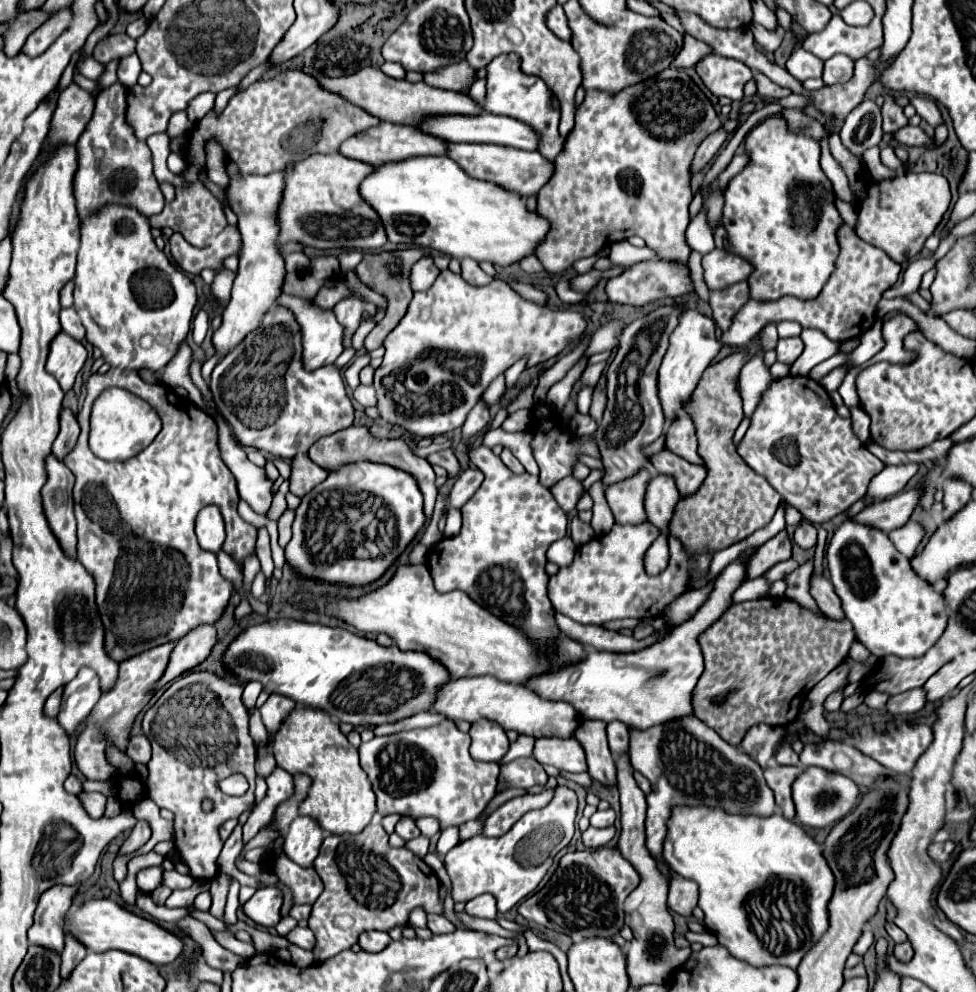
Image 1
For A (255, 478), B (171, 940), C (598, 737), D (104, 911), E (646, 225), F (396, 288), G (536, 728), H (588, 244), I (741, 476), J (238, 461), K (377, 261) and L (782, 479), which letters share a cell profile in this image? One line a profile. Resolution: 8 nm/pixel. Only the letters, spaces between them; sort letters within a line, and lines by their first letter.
A J
B D
C
E H
F K
G
I
L

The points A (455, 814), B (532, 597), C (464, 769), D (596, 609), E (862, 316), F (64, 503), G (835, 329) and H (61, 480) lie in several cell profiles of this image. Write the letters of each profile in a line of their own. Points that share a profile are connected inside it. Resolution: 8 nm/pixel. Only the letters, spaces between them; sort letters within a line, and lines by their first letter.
A C
B
D
E G
F H

